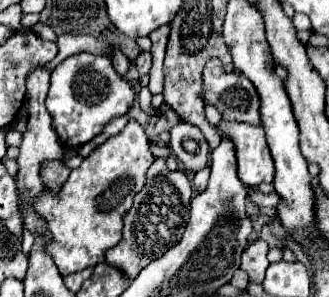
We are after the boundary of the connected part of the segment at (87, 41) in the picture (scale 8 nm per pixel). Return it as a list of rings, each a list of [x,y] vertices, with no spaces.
[[[60,35],[58,37],[58,55],[46,67],[52,71],[60,61],[64,61],[66,57],[70,57],[74,53],[80,53],[80,51],[98,53],[98,55],[108,57],[108,43],[100,41],[96,37],[90,37],[90,35]]]

